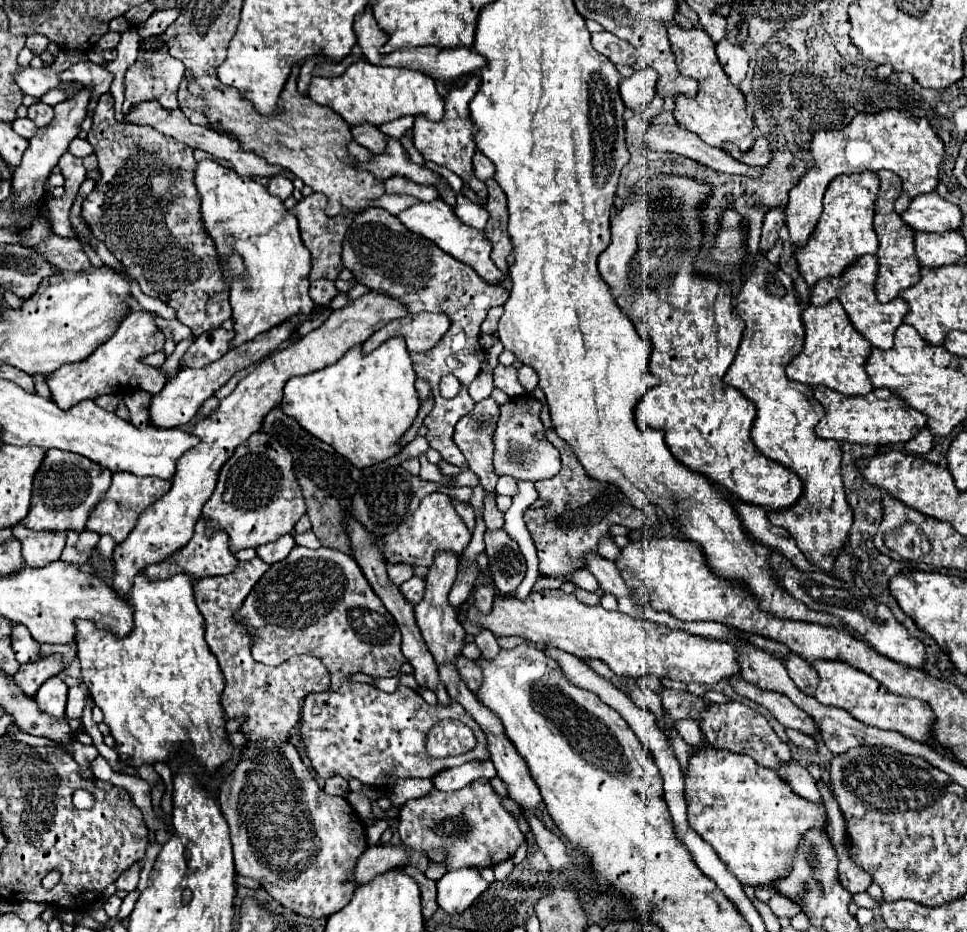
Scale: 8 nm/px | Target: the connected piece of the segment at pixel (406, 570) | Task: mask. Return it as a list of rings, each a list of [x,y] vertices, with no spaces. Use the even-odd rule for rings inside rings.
[[[388,565],[388,577],[394,585],[402,585],[404,581],[408,581],[410,577],[414,577],[412,565]]]

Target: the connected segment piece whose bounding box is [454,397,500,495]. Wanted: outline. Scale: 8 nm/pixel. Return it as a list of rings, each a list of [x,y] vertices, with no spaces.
[[[488,397],[472,409],[464,419],[458,421],[454,441],[464,453],[468,467],[480,477],[480,485],[486,495],[494,495],[494,487],[498,477],[492,473],[492,435],[498,423],[500,405]]]

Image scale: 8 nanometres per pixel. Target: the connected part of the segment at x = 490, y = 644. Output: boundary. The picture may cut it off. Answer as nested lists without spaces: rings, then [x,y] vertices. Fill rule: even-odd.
[[[482,631],[480,635],[476,635],[476,645],[482,651],[484,659],[494,659],[494,655],[498,655],[500,647],[494,635],[490,635],[490,631]]]

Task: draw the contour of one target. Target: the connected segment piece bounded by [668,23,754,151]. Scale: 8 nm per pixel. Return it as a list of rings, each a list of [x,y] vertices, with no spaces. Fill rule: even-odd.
[[[676,23],[668,25],[668,35],[670,35],[670,45],[676,57],[678,71],[682,75],[694,77],[700,83],[700,91],[696,99],[686,99],[682,95],[674,99],[676,101],[674,119],[678,121],[678,125],[696,133],[706,145],[714,145],[722,149],[724,143],[734,143],[740,151],[750,151],[754,145],[754,137],[750,135],[754,129],[754,119],[746,111],[744,93],[730,83],[728,75],[720,67],[718,57],[716,57],[716,45],[710,39],[710,35],[696,27],[686,31],[678,27]]]

